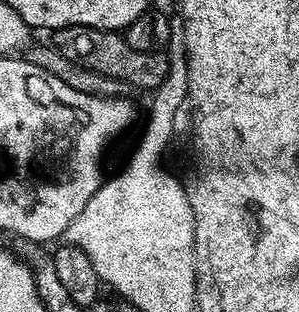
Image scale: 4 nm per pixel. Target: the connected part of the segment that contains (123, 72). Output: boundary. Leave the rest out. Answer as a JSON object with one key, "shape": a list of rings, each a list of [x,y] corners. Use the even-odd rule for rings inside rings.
{"shape":[[[63,26],[55,31],[54,45],[66,56],[74,60],[83,70],[93,70],[95,74],[105,74],[108,78],[121,78],[126,84],[155,88],[168,74],[169,55],[156,54],[155,49],[135,50],[124,36],[115,30],[99,30],[93,26]]]}

